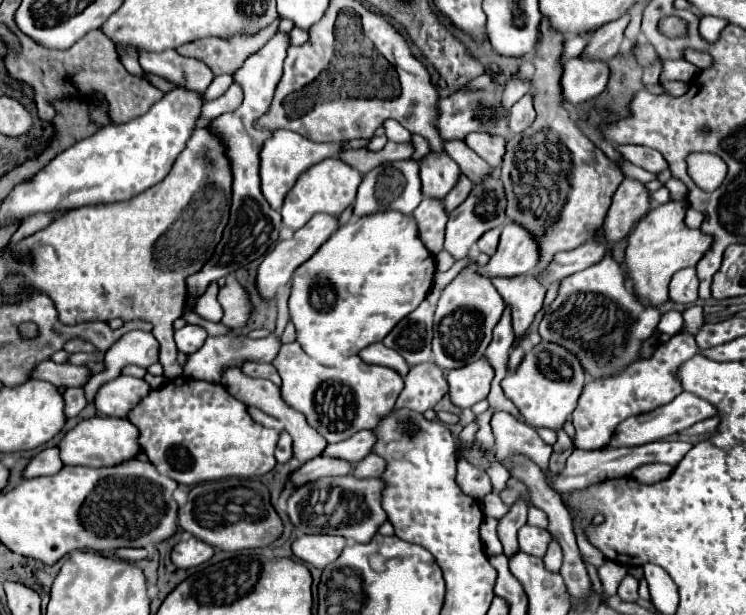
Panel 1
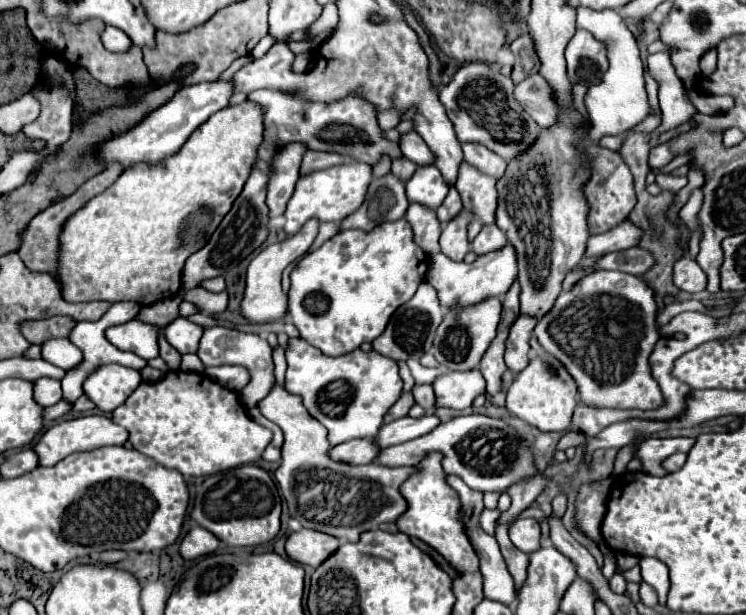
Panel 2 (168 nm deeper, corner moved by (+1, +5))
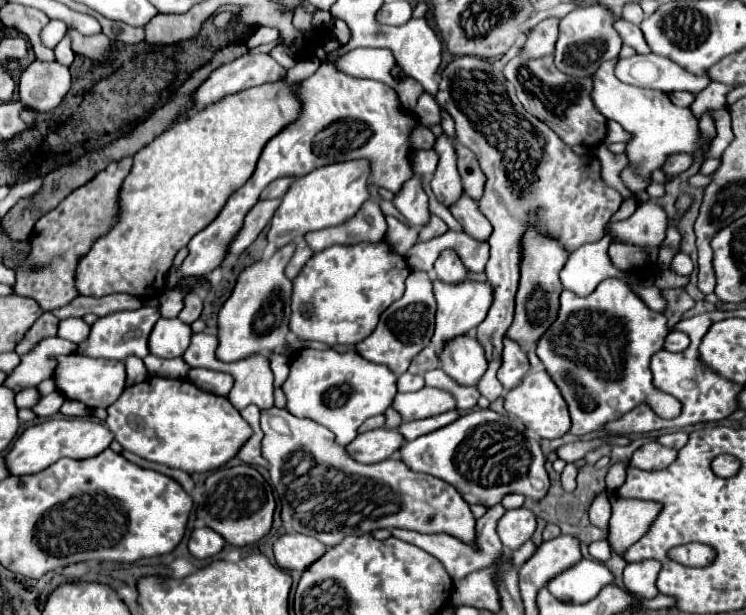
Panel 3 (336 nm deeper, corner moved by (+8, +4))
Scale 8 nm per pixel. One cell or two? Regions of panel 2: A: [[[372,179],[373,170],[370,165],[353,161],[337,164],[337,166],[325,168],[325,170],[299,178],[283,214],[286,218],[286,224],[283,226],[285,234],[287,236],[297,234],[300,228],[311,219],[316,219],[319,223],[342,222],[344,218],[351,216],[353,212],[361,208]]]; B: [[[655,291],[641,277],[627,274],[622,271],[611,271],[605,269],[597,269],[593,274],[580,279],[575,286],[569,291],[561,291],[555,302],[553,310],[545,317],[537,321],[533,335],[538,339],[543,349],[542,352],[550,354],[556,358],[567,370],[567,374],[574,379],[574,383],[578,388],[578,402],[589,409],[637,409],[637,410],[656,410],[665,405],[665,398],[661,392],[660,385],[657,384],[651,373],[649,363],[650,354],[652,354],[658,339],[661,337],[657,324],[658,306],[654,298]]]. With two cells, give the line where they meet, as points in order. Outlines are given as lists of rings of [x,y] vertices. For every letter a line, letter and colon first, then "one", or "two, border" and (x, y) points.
A: one
B: one

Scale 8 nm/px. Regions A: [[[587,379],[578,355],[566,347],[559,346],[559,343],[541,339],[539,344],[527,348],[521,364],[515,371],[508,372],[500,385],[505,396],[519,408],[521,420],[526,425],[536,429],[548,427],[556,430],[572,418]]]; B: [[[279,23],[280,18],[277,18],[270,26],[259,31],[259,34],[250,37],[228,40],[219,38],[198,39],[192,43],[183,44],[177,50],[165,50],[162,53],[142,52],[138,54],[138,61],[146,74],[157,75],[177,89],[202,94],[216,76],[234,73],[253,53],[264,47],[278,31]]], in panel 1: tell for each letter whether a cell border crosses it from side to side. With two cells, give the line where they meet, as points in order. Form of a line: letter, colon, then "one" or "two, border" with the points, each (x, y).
A: one
B: two, border (177, 50), (185, 56), (191, 56), (200, 60), (216, 75)

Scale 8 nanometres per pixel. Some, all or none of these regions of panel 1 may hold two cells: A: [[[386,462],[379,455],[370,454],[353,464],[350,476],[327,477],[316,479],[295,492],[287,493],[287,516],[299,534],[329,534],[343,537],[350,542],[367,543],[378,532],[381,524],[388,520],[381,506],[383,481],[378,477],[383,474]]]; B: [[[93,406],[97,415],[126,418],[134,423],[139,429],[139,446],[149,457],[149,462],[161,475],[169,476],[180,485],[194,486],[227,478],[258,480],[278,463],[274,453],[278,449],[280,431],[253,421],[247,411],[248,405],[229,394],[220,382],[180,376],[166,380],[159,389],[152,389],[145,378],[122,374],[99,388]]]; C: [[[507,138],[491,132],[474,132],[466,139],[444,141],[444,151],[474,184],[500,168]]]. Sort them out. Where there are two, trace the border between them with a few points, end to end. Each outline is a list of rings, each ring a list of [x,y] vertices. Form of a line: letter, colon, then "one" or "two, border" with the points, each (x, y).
A: two, border (350, 476), (364, 478), (377, 478)
B: two, border (152, 389), (129, 412), (126, 418)
C: two, border (465, 139), (464, 141), (493, 168)

